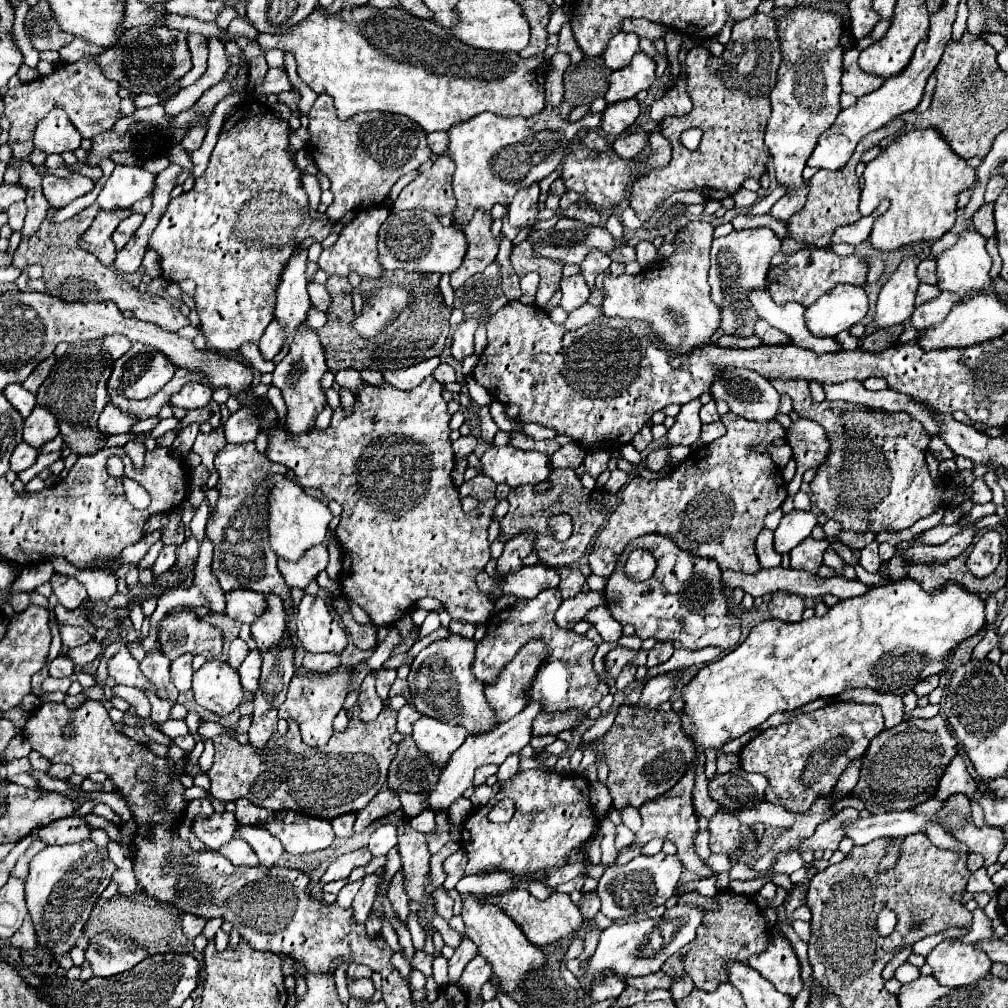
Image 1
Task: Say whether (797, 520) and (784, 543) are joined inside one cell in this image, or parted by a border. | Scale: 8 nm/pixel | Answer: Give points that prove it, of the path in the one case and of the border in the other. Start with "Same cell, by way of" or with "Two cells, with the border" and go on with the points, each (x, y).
Same cell, by way of (795, 532)

